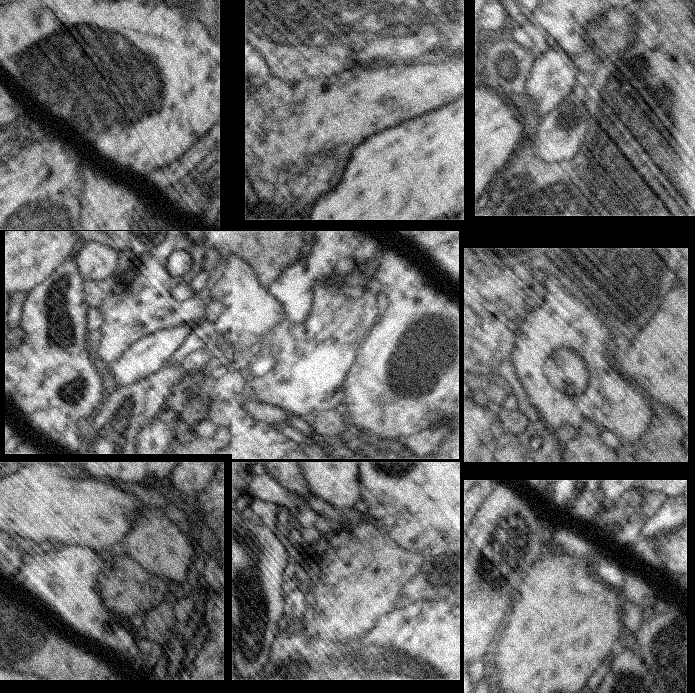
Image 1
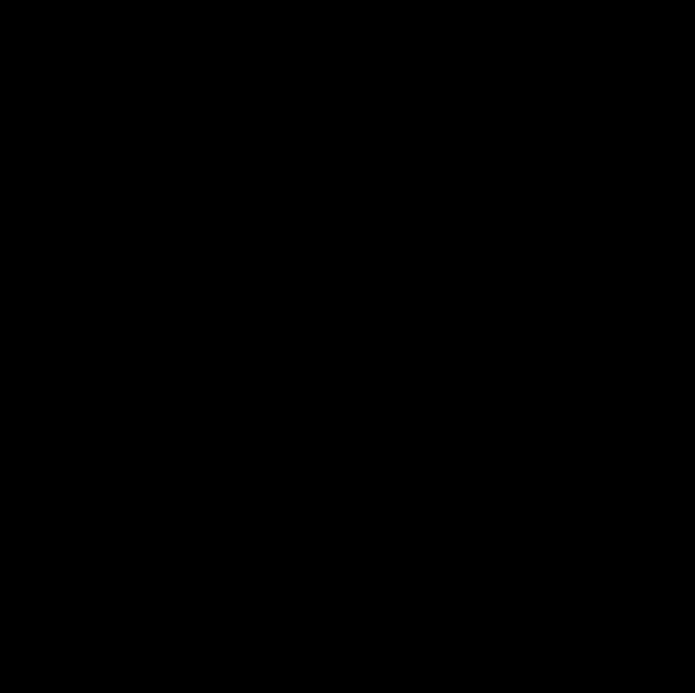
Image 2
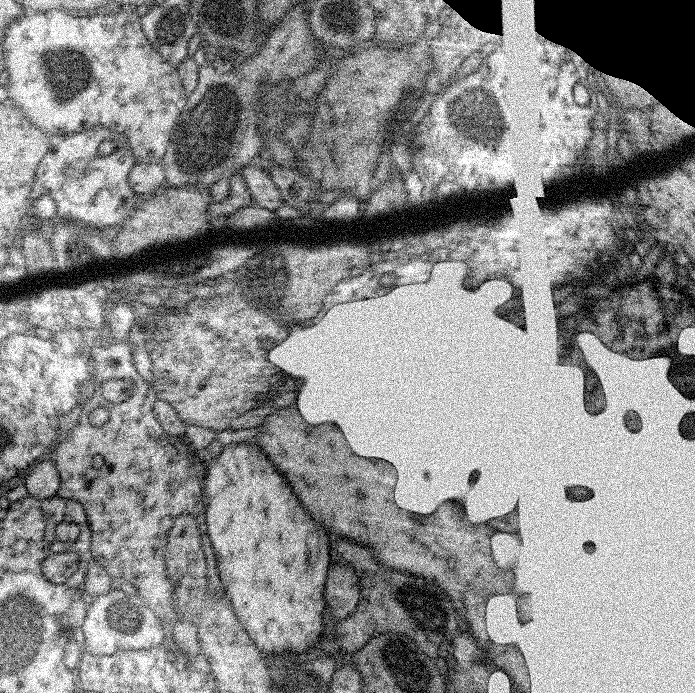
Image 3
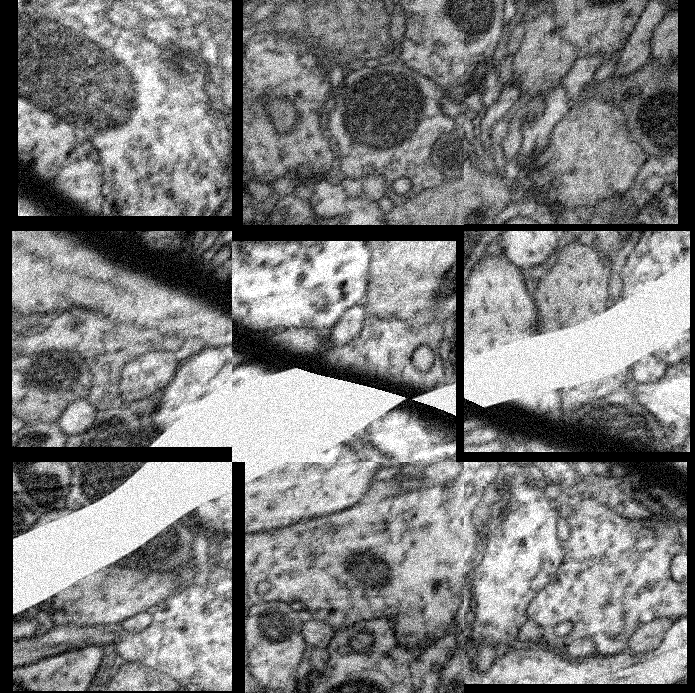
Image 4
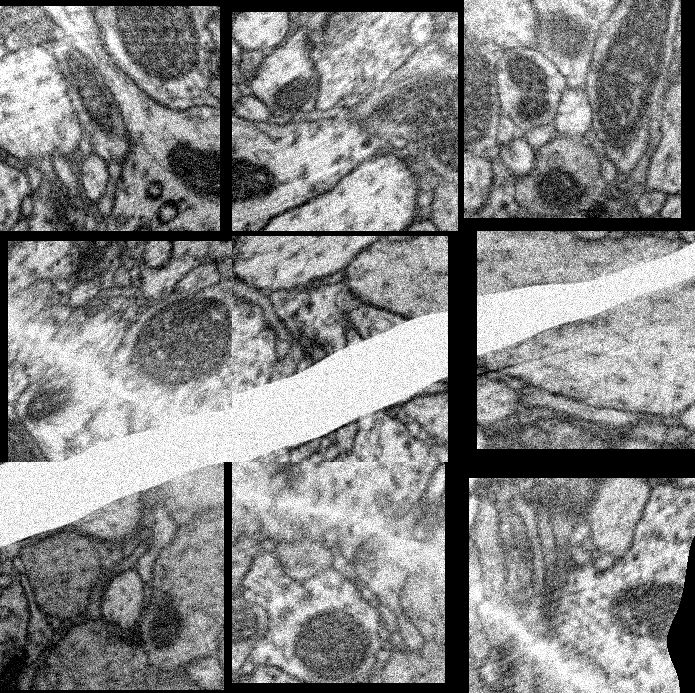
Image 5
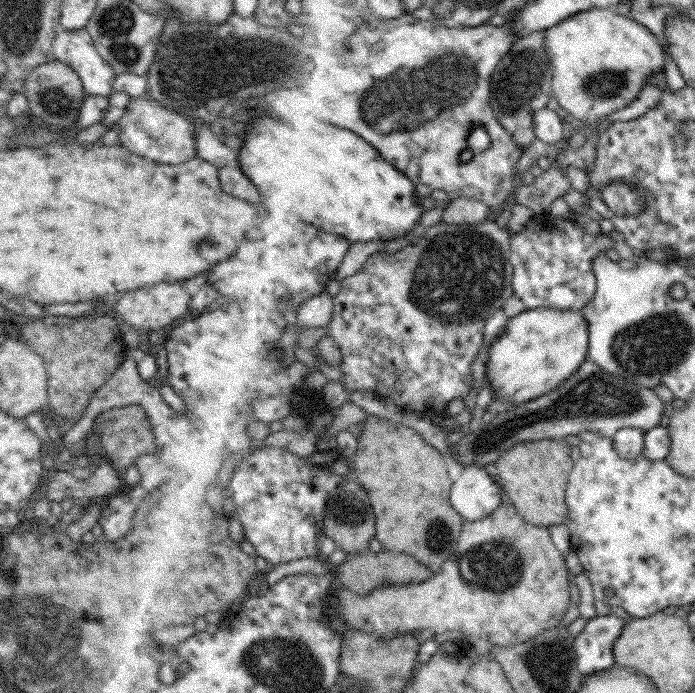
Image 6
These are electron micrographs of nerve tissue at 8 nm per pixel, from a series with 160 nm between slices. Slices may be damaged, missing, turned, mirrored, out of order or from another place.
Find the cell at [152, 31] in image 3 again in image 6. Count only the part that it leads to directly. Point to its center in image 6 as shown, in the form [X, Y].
[593, 652]

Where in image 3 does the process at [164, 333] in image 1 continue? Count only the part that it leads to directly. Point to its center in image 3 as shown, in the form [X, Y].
[43, 482]

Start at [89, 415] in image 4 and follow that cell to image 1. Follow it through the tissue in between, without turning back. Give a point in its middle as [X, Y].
[553, 78]

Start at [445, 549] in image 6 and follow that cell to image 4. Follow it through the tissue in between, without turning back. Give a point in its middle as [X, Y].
[426, 256]

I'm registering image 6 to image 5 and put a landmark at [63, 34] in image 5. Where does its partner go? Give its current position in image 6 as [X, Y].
[571, 0]

